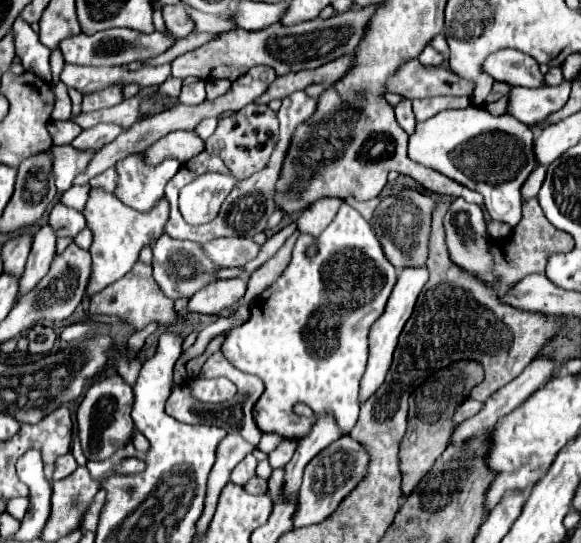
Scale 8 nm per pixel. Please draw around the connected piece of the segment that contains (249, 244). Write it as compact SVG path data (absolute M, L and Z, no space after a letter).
M218 238L202 246L206 248L210 260L222 268L244 266L260 252L260 246L252 238Z

